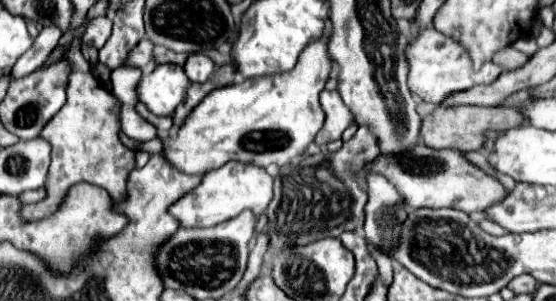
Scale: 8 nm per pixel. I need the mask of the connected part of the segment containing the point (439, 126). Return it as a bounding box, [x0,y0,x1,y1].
[420,107,524,153]

